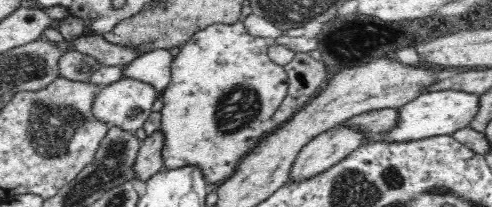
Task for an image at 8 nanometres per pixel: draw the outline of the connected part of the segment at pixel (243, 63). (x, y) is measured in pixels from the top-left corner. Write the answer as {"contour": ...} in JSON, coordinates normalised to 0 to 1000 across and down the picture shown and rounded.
{"contour":[[[484,97],[474,116],[431,116],[398,155],[368,227],[346,329],[346,386],[325,454],[333,498],[327,527],[327,628],[335,681],[329,754],[339,816],[374,802],[413,821],[419,879],[433,908],[472,850],[498,754],[537,657],[533,589],[555,570],[573,488],[587,459],[587,386],[577,319],[561,309],[545,261],[549,198],[512,174]]]}

